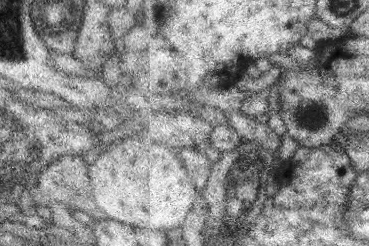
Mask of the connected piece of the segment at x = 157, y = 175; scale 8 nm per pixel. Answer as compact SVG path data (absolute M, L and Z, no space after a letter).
M111 134L113 143L107 145L97 158L88 165L88 179L91 194L97 208L105 214L107 219L116 220L121 224L128 224L133 228L159 228L159 230L171 230L185 222L189 208L195 206L195 200L200 197L193 180L187 174L185 162L179 157L179 150L153 141L141 141L139 137L127 137L125 135Z

